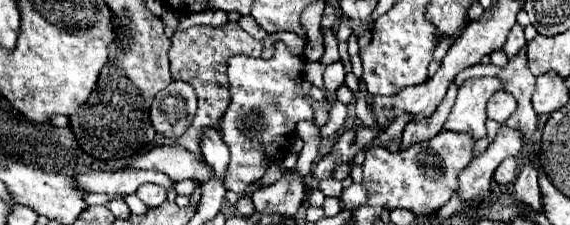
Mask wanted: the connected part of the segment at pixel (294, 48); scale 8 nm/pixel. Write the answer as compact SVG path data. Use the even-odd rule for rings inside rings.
M286 31L277 32L272 34L271 37L267 37L267 39L263 41L263 47L265 47L265 49L271 49L273 43L278 40L285 43L291 53L295 55L301 55L303 53L305 47L303 40L294 33Z

